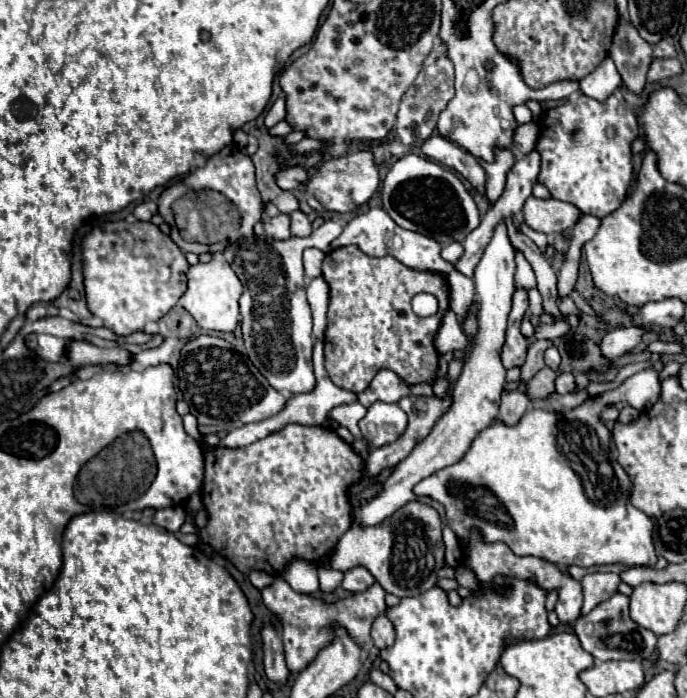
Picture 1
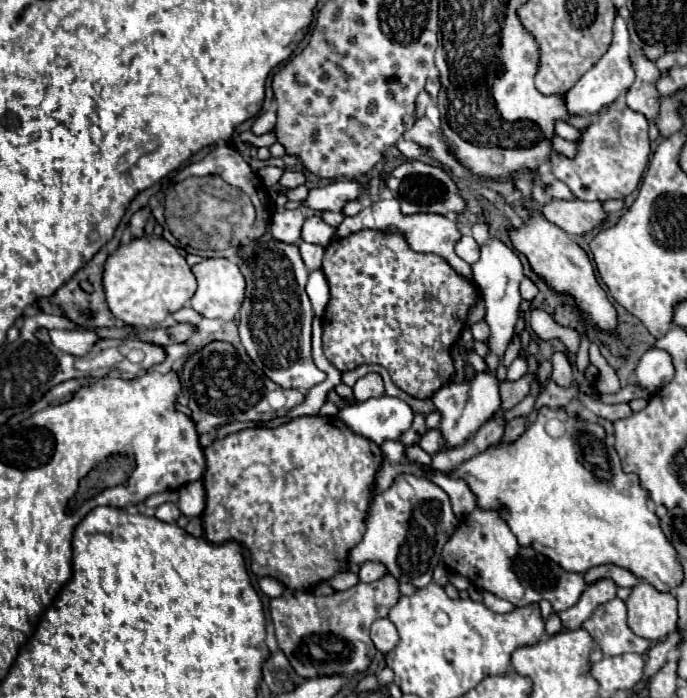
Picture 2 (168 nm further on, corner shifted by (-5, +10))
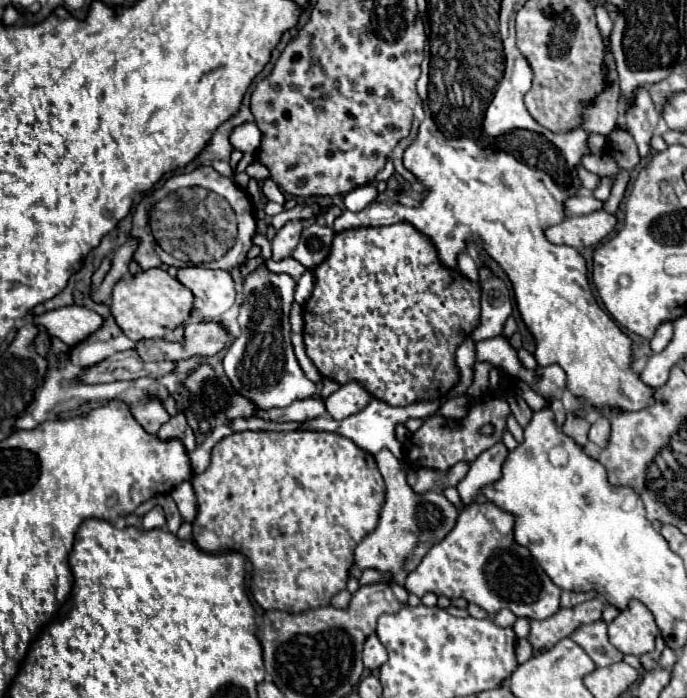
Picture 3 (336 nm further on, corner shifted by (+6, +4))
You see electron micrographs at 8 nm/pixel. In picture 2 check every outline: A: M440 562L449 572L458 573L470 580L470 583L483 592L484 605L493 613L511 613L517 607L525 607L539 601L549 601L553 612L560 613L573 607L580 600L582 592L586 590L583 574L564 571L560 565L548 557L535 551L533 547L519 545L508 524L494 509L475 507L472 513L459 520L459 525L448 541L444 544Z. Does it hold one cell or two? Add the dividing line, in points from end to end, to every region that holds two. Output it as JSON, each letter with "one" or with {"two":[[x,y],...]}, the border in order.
{"A":{"two":[[483,592],[487,590],[504,598],[514,608]]}}

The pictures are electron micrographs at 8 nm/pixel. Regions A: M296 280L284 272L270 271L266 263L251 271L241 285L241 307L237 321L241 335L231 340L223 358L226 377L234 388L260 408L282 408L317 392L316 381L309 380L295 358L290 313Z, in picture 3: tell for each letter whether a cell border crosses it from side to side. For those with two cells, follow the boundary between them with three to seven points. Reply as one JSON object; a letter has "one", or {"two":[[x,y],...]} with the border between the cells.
{"A":"one"}

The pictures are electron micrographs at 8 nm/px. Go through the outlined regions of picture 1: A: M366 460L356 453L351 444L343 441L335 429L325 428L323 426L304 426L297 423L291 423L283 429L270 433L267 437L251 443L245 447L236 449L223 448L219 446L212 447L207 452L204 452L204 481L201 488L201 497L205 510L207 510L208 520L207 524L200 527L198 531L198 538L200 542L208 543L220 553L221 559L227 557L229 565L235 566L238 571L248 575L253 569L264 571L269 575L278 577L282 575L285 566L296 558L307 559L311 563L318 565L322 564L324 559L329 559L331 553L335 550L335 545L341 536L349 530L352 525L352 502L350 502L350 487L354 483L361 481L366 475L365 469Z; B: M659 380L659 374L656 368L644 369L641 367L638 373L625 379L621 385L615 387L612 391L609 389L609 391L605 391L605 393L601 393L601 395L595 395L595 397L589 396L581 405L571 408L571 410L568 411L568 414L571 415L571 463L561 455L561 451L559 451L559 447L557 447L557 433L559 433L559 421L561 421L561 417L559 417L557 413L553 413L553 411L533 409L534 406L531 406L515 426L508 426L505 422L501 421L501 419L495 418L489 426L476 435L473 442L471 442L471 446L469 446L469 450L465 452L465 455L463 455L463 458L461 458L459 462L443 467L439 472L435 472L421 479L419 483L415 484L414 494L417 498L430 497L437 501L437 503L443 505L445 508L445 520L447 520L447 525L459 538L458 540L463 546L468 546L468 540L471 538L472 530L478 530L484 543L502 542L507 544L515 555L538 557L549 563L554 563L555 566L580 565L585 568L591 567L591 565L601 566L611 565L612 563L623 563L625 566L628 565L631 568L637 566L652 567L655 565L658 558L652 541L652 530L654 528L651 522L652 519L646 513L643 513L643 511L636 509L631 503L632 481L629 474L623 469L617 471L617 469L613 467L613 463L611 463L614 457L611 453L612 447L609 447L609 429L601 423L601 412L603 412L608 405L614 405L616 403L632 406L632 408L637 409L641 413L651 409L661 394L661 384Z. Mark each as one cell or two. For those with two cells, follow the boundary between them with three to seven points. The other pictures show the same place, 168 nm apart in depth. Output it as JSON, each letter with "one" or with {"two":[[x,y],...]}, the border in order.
{"A":"one","B":"one"}

